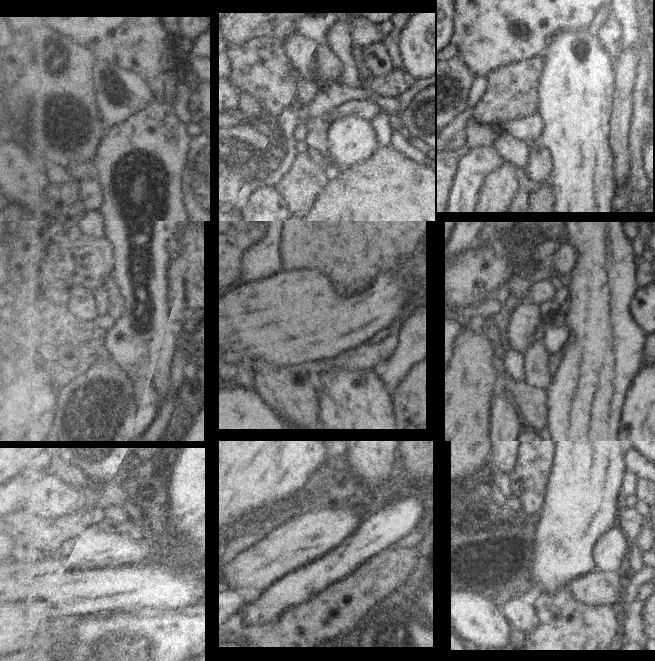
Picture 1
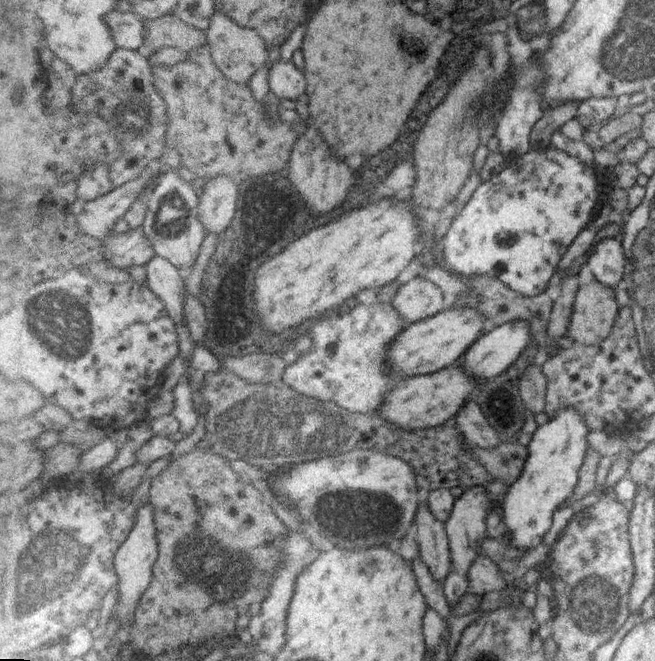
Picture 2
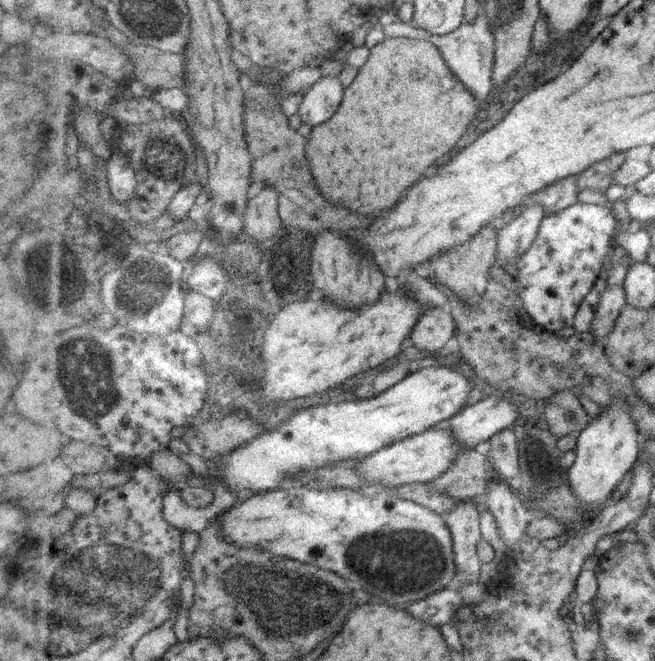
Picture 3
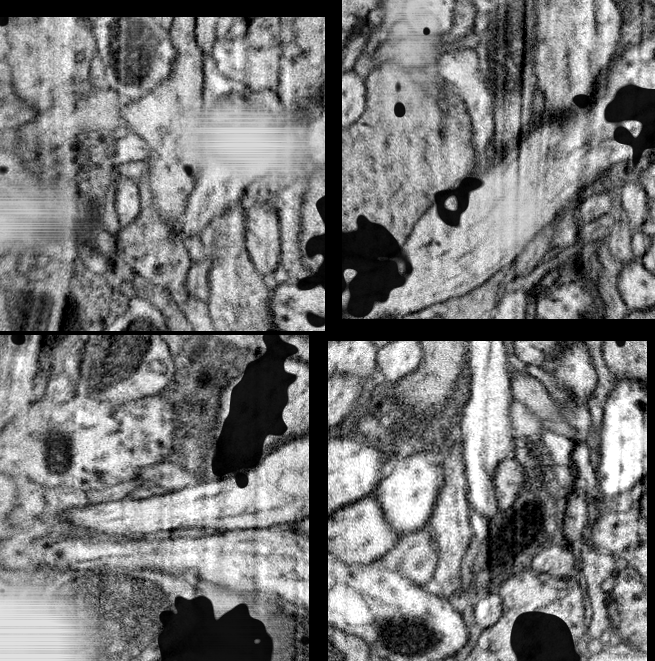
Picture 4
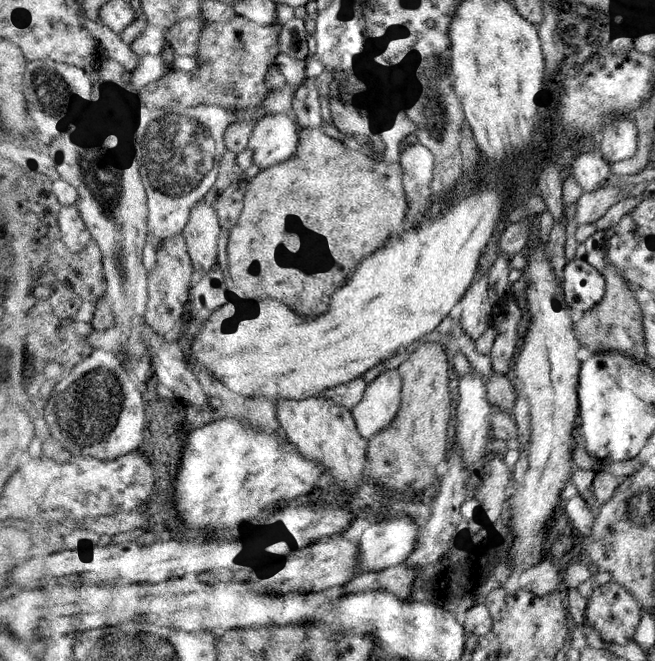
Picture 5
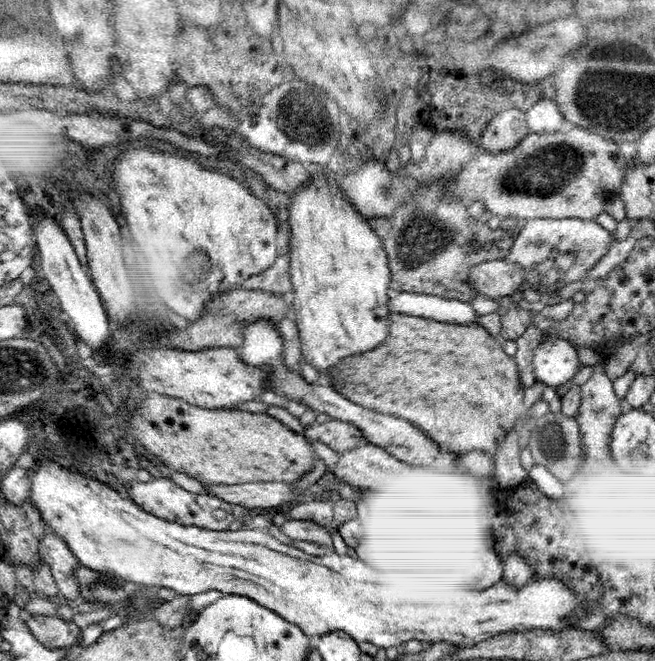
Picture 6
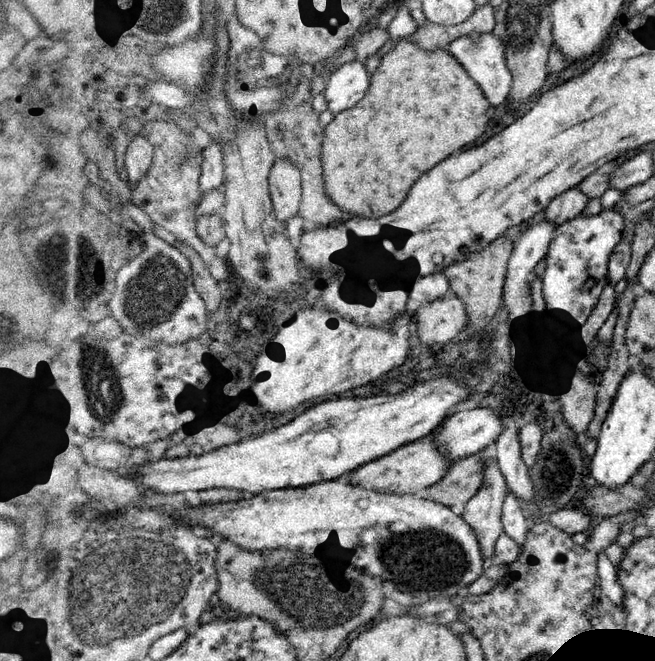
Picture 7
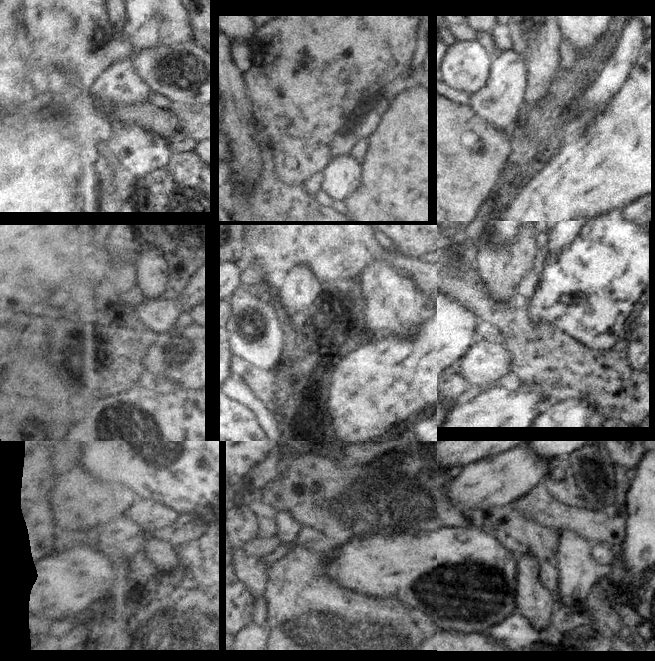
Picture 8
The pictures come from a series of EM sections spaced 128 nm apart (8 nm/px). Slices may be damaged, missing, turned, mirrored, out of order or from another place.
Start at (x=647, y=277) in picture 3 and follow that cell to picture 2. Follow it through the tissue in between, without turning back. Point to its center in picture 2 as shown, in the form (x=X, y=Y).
(x=607, y=262)

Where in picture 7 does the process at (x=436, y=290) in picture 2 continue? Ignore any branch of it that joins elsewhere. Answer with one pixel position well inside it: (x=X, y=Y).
(x=440, y=322)

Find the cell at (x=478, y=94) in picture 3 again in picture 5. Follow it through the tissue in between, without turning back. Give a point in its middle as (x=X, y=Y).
(x=419, y=164)

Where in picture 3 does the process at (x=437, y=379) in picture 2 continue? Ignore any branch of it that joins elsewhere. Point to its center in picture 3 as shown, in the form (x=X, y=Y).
(x=425, y=457)

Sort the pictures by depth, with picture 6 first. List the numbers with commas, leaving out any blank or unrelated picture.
6, 1, 5, 4, 7, 3, 8, 2

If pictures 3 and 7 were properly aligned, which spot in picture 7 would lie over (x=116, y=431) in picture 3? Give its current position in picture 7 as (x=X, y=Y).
(x=134, y=428)

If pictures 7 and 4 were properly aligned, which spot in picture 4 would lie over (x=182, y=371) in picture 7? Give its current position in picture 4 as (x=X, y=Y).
(x=144, y=420)

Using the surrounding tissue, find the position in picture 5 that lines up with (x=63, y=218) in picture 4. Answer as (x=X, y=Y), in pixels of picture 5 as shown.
(x=17, y=270)

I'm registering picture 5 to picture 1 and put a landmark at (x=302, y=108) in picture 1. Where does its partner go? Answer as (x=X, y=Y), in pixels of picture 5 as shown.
(x=224, y=108)

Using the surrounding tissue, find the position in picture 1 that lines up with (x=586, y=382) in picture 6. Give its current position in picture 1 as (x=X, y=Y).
(x=376, y=98)

